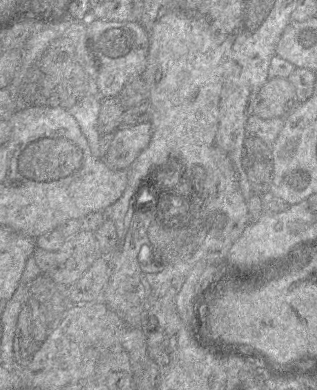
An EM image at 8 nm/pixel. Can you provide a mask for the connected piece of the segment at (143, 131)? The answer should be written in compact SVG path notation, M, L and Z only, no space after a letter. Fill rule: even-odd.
M150 122L118 127L105 155L105 163L114 170L128 170L140 152L148 146L151 136Z

